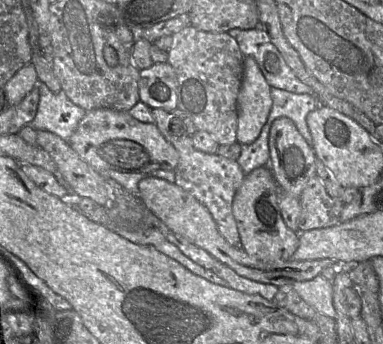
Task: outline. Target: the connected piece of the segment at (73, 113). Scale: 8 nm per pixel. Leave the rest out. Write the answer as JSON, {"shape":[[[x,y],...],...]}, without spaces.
{"shape":[[[39,81],[38,84],[40,101],[30,126],[52,132],[68,142],[87,111],[75,105],[63,90],[53,93],[44,83]]]}

